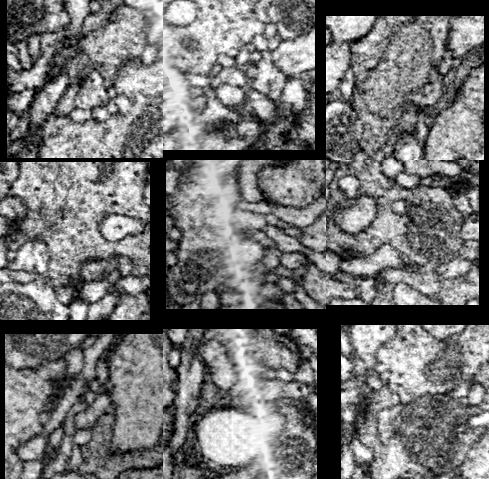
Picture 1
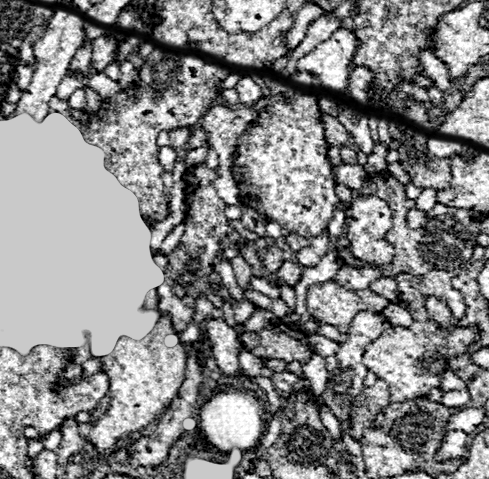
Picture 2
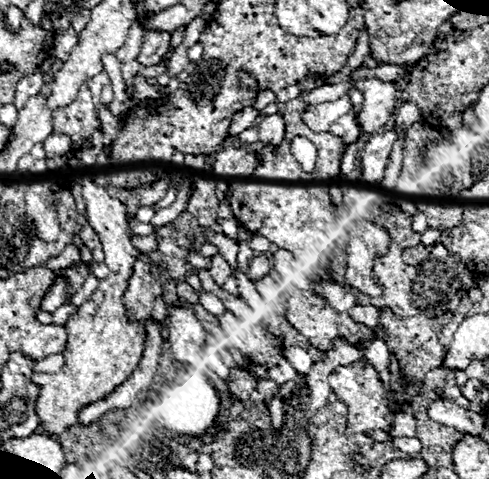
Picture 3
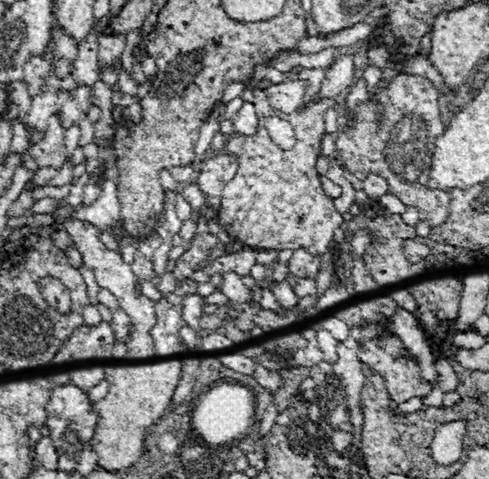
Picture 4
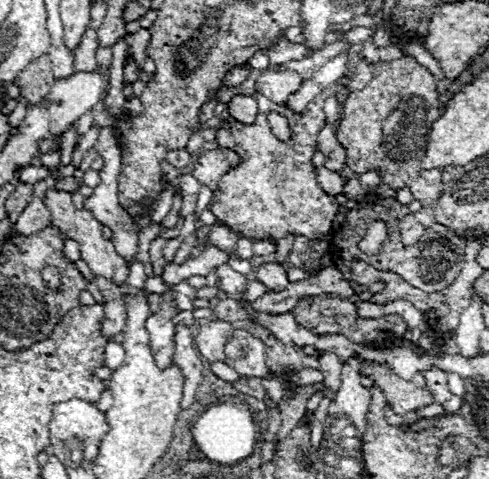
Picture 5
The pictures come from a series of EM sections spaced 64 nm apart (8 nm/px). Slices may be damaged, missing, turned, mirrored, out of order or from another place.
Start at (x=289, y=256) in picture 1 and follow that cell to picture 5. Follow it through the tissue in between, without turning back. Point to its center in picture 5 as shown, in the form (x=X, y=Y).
(x=272, y=276)

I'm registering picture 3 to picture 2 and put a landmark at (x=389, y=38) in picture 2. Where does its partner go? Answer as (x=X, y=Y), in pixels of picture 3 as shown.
(x=441, y=89)

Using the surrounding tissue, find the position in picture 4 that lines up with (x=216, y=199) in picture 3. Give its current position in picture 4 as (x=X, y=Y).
(x=218, y=229)

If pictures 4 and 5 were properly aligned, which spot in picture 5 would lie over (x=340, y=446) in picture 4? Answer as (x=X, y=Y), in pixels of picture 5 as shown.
(x=343, y=459)

